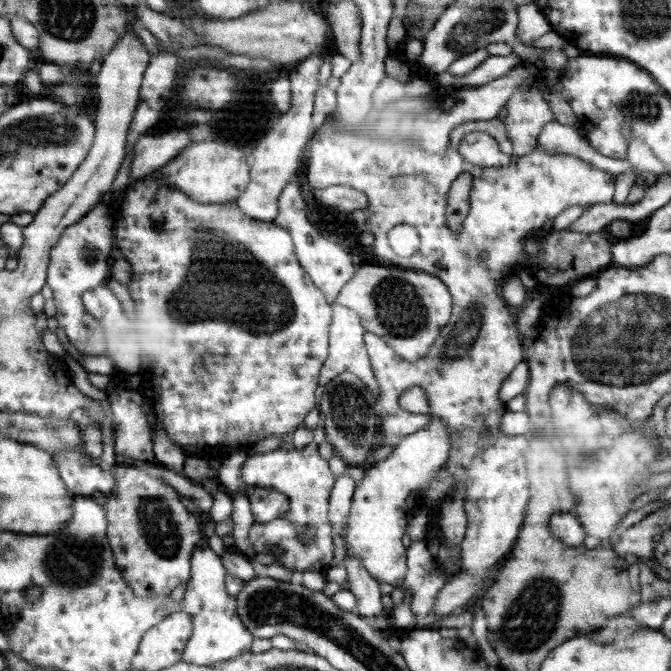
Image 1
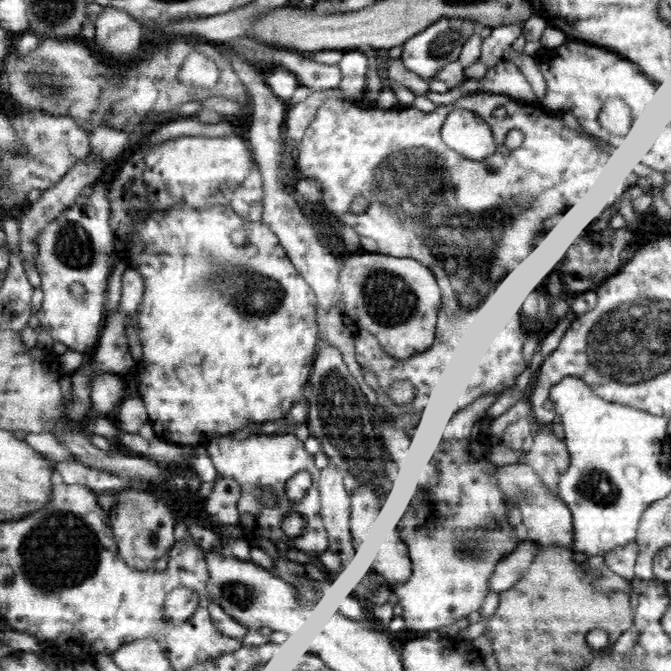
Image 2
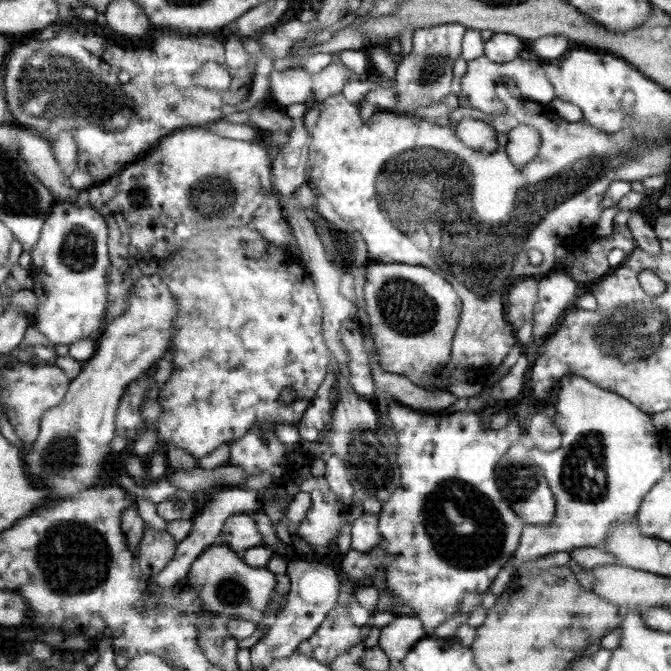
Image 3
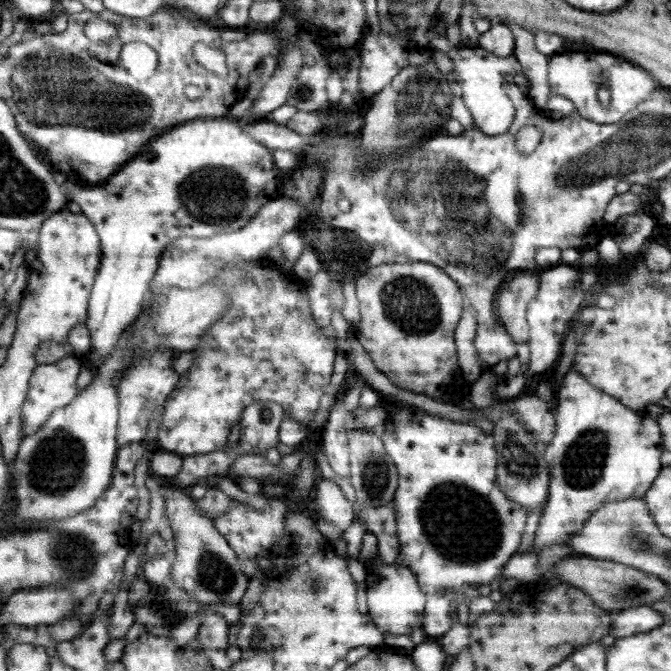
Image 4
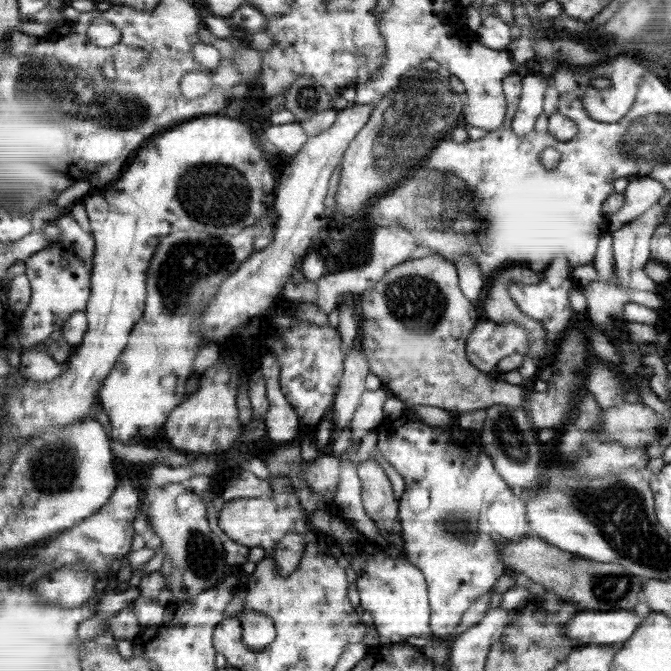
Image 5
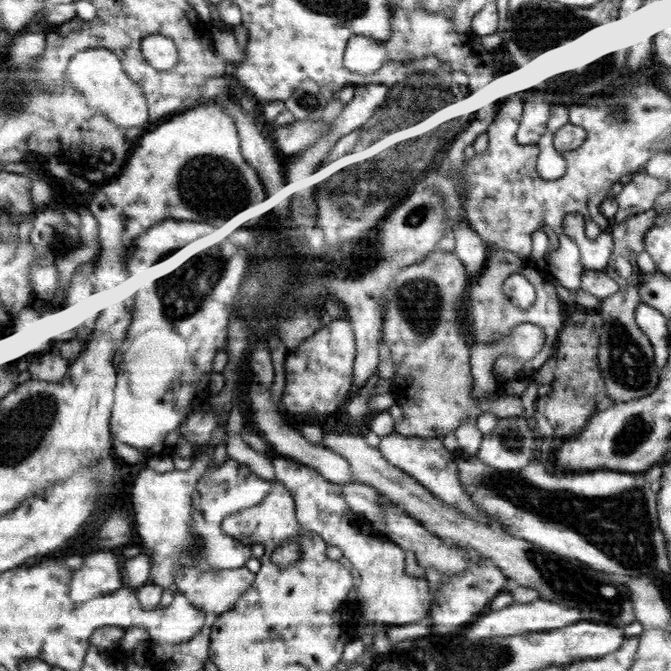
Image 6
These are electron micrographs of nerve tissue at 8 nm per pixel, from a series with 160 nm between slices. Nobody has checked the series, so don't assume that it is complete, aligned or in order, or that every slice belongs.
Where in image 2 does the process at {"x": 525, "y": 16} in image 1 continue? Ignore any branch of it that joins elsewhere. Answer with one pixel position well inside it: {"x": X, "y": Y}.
{"x": 499, "y": 39}

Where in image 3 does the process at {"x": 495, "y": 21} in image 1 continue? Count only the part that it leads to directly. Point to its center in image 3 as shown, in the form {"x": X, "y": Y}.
{"x": 423, "y": 77}

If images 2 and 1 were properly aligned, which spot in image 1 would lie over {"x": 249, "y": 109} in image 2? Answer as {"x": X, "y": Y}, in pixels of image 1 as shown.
{"x": 258, "y": 115}

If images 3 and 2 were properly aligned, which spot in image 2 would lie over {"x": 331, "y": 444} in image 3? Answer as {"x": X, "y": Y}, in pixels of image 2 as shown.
{"x": 319, "y": 435}

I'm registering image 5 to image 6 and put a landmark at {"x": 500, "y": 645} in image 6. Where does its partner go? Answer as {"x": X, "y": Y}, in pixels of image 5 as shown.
{"x": 498, "y": 641}

